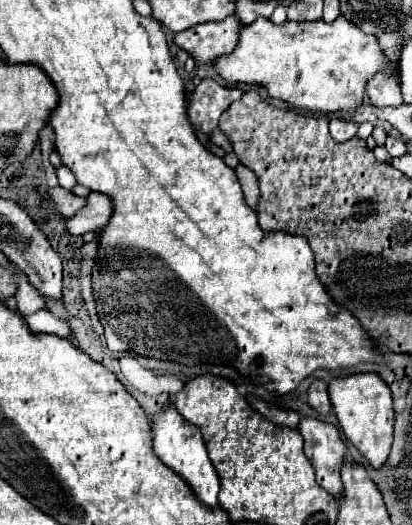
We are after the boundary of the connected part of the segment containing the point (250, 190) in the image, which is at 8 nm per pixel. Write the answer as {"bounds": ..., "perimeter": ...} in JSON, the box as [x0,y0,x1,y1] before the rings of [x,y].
{"bounds":[236,164,260,210],"perimeter":[[[238,164],[238,166],[236,166],[236,176],[238,176],[240,186],[242,186],[242,192],[244,192],[244,202],[246,202],[252,210],[258,210],[260,190],[258,190],[258,180],[256,180],[254,172],[250,172],[246,166]]]}

